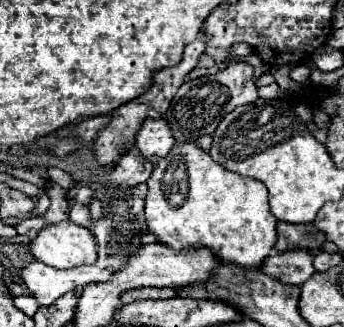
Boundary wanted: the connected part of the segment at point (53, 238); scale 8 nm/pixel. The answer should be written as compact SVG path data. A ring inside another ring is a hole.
M71 220L47 224L31 240L29 254L55 268L75 268L91 264L97 258L95 236Z

